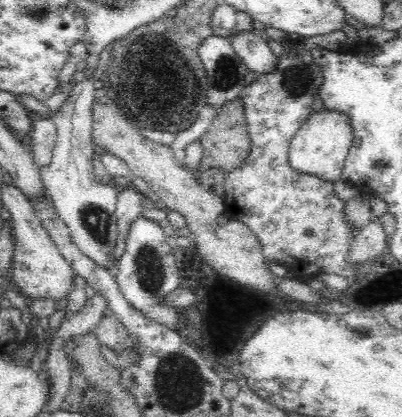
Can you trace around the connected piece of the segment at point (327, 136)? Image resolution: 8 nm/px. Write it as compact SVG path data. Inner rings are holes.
M323 108L313 112L297 130L287 153L291 168L301 174L311 174L321 180L331 180L333 183L341 180L342 167L354 139L349 116L345 116L343 112Z

